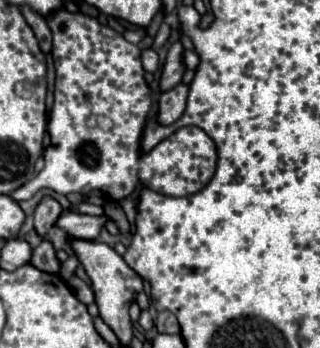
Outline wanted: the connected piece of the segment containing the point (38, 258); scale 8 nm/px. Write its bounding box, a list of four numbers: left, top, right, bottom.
[29,240,59,274]

